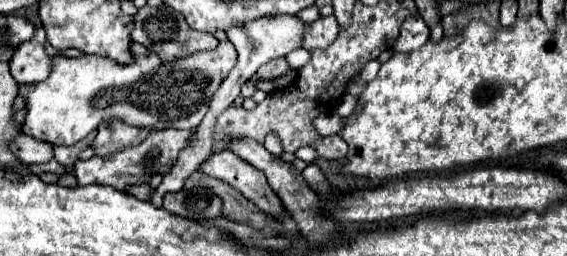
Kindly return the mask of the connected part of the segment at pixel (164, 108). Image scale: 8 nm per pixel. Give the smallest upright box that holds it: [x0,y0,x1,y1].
[20,41,236,145]

